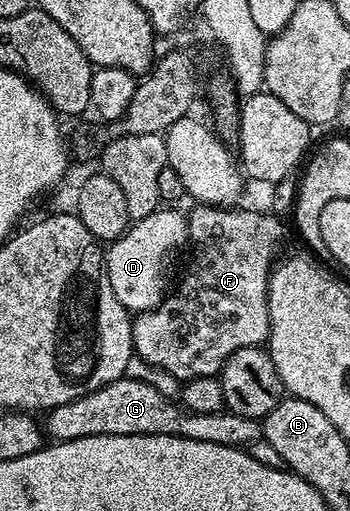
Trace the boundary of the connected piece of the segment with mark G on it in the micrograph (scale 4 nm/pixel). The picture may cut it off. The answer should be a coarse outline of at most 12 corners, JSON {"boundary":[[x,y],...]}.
{"boundary":[[122,376],[47,410],[53,442],[174,435],[247,447],[255,417],[189,413]]}

